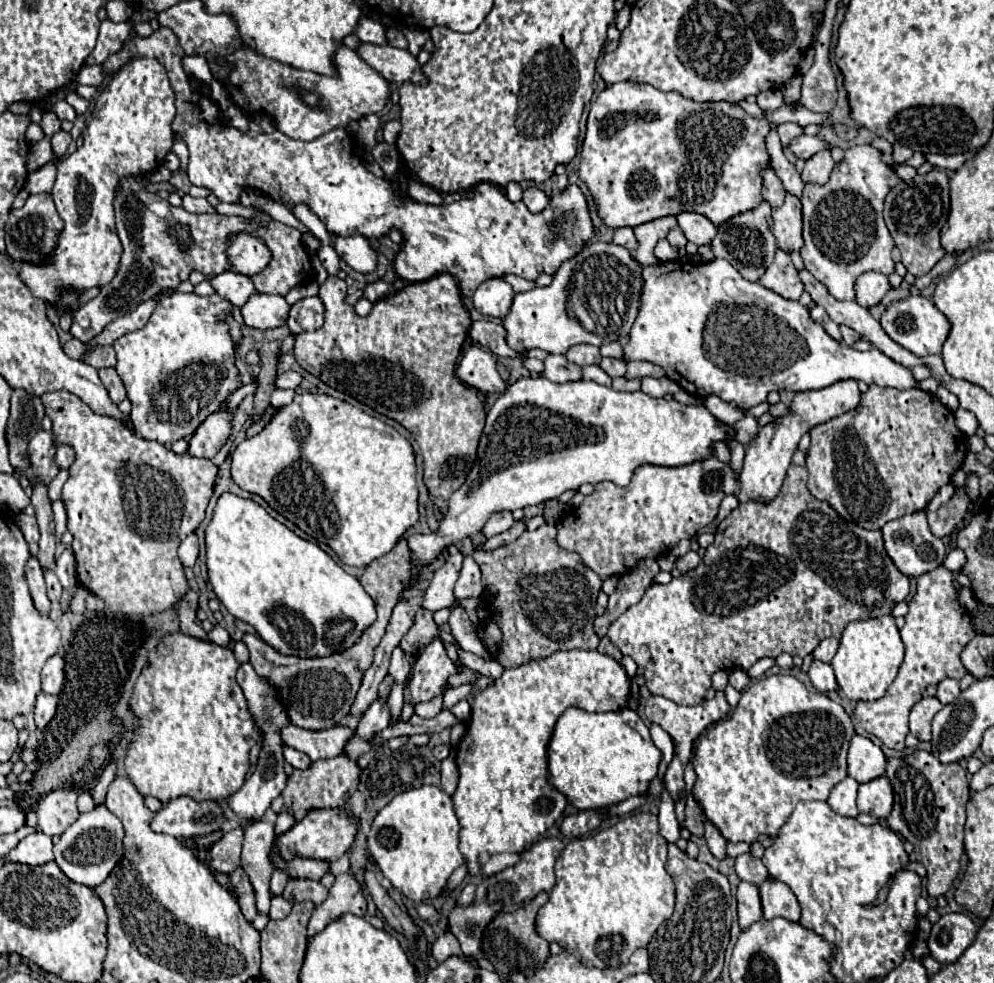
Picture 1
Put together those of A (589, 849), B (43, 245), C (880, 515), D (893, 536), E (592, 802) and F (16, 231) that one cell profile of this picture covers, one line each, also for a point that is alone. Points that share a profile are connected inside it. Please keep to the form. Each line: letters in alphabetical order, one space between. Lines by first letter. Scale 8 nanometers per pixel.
A
B F
C
D
E

